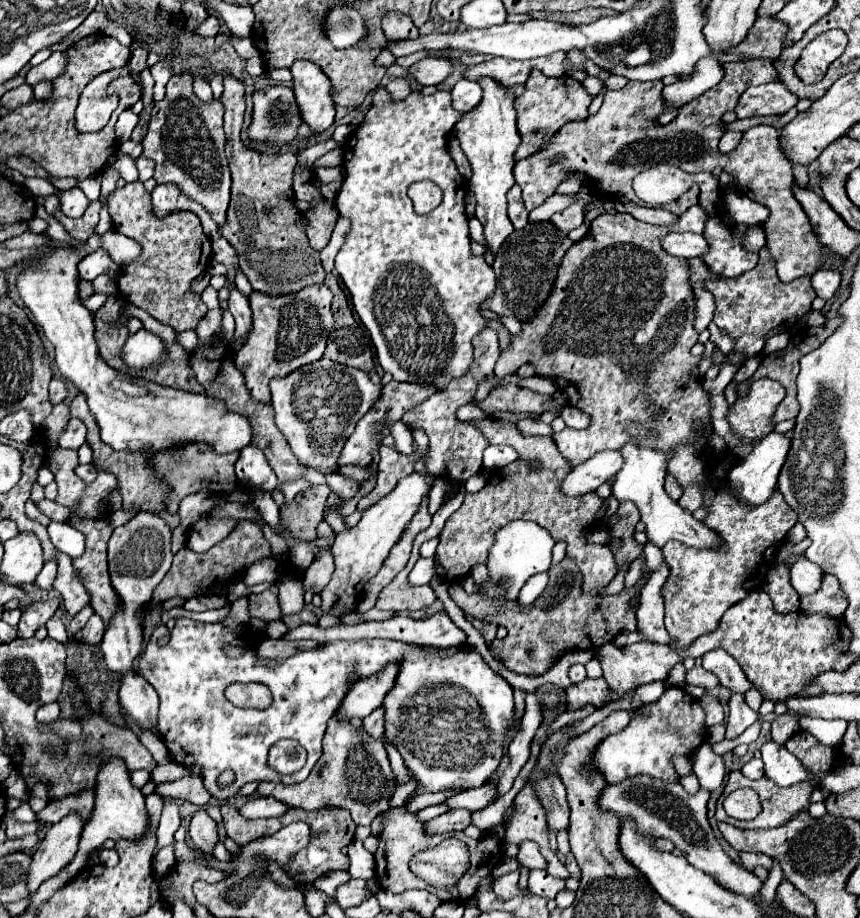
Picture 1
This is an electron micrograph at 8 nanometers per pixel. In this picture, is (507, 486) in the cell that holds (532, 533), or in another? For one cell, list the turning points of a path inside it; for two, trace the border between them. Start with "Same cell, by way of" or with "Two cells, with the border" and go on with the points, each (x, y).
Two cells, with the border (487, 565), (489, 553), (496, 541), (498, 530), (516, 520), (536, 522), (536, 524), (546, 528), (556, 541)

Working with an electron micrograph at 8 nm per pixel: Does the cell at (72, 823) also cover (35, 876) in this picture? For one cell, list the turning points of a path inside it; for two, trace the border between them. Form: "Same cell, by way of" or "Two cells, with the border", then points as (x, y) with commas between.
Same cell, by way of (40, 866)

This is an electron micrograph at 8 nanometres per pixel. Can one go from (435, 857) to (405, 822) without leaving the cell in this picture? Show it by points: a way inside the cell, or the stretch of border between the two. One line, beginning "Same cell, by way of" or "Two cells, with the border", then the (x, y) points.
Two cells, with the border (423, 882), (421, 878), (418, 878), (411, 871), (410, 864), (412, 858), (418, 852), (429, 850), (441, 844), (450, 836)

